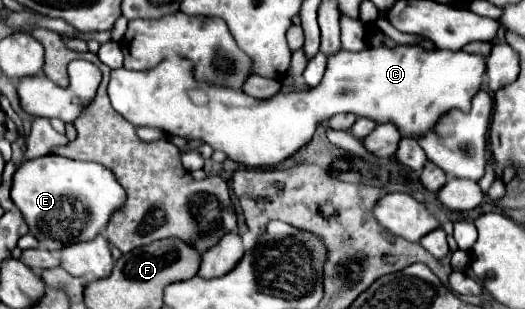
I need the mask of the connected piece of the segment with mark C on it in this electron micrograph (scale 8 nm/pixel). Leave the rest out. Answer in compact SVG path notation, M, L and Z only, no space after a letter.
M396 46L396 48L366 48L360 52L332 54L322 82L308 92L274 94L268 100L256 100L246 96L242 90L228 90L198 82L192 72L192 64L184 58L170 56L156 68L146 72L130 72L126 68L112 70L108 96L118 114L122 114L134 126L158 126L172 136L190 140L204 140L214 150L226 152L232 160L250 168L270 168L292 156L312 138L318 122L332 118L334 114L354 112L356 116L368 116L378 124L394 122L402 136L414 136L428 132L436 120L452 110L468 110L472 96L480 90L486 72L486 58L480 54L466 54L464 50L422 50L420 46Z

